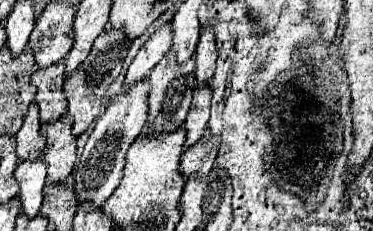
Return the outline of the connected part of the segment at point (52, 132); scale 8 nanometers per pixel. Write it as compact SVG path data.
M63 114L59 120L41 126L47 136L47 146L43 150L43 160L47 162L47 180L61 182L65 180L77 160L77 136L71 134L73 120L69 114Z

